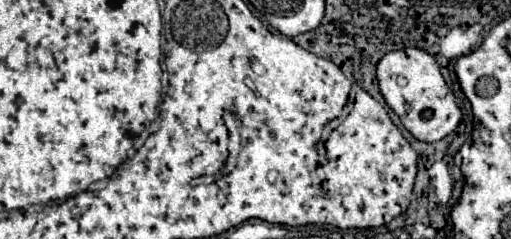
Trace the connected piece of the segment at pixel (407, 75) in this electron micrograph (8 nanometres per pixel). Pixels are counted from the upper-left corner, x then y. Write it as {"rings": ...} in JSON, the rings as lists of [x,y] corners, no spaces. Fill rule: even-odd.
{"rings":[[[404,48],[388,52],[378,62],[378,86],[386,104],[398,114],[402,126],[422,142],[438,142],[460,124],[462,112],[452,90],[446,86],[438,62],[420,48]]]}

